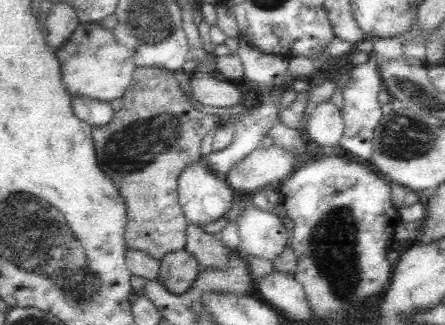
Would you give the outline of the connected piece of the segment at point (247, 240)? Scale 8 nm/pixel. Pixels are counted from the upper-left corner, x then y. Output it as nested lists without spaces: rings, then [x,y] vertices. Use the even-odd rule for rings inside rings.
[[[248,203],[236,218],[237,232],[241,243],[238,251],[273,262],[290,242],[290,232],[285,230],[280,216],[261,210]]]

